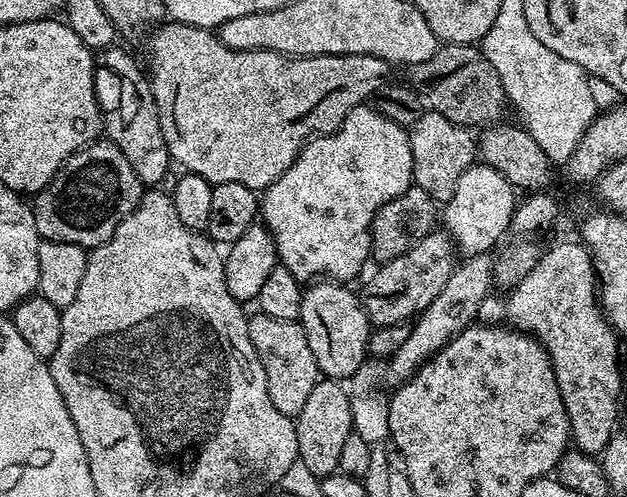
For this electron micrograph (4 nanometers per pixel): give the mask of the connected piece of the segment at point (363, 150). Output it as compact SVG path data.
M359 104L353 110L349 110L345 122L341 122L341 126L336 132L319 134L308 140L293 162L293 166L289 166L289 170L285 170L285 174L281 174L281 178L277 178L277 182L273 182L268 188L263 189L261 193L261 223L264 228L269 230L269 234L273 238L278 263L287 268L289 274L293 274L293 278L297 278L300 282L315 282L320 278L326 278L331 282L351 282L351 279L362 270L363 263L368 263L371 260L371 223L377 210L381 210L381 206L385 206L385 202L393 202L393 198L405 194L405 190L412 187L413 184L411 178L413 150L409 150L407 133L408 129L404 125L385 118L375 107Z

